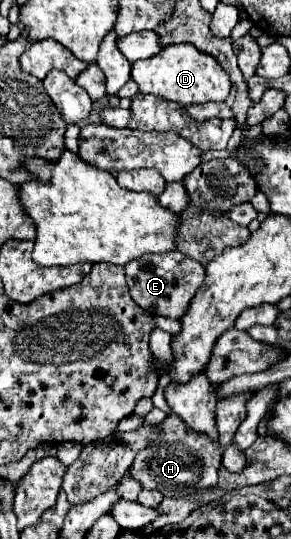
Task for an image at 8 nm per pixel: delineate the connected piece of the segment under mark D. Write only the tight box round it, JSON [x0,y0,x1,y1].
[132,43,232,107]

